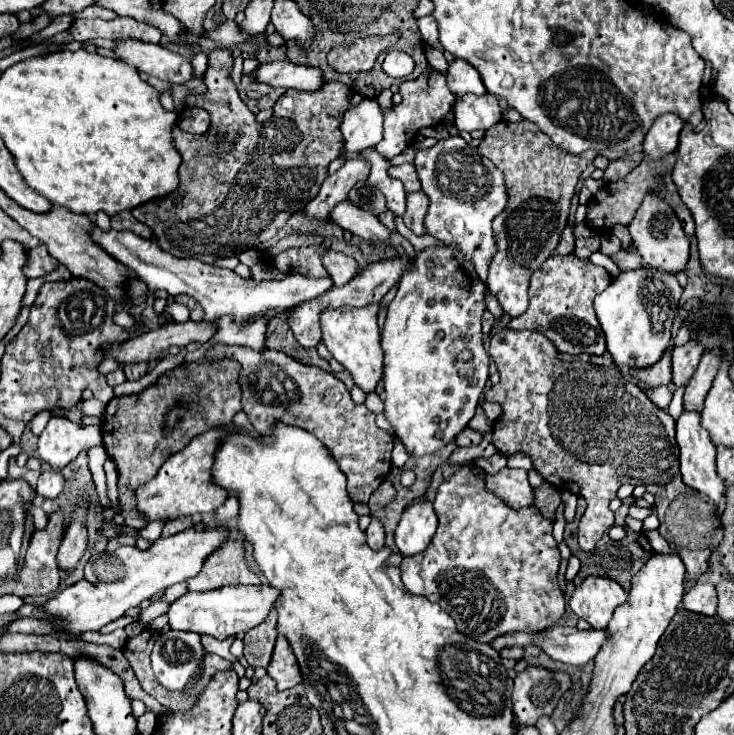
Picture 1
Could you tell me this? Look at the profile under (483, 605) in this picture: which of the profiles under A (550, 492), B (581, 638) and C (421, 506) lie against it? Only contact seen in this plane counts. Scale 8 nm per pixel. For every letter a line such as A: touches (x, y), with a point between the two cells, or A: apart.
A: touches (543, 514)
B: touches (523, 632)
C: touches (433, 534)

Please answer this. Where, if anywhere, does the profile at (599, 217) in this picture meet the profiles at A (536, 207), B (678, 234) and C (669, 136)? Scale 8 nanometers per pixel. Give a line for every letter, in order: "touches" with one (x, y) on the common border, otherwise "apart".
A: apart
B: touches (669, 205)
C: touches (657, 158)

